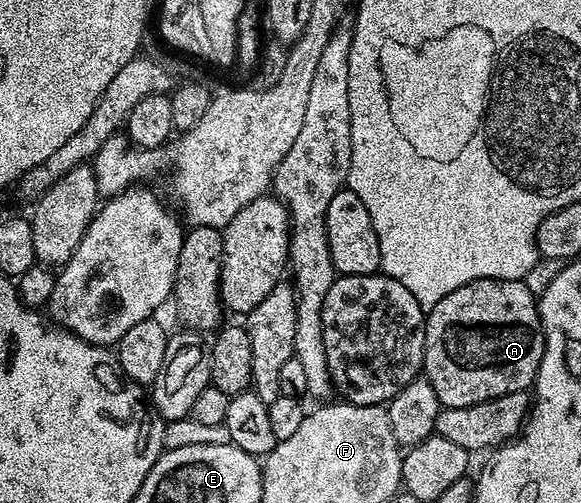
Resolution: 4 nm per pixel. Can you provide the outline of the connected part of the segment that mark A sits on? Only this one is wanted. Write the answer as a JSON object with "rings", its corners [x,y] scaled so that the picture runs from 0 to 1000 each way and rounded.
{"rings":[[[847,553],[814,557],[787,573],[787,581],[773,581],[773,588],[740,610],[733,626],[725,744],[738,755],[738,763],[745,763],[745,779],[752,779],[757,809],[807,811],[807,803],[828,803],[855,787],[916,773],[931,708],[938,700],[938,668],[928,634],[928,602],[905,559]]]}

